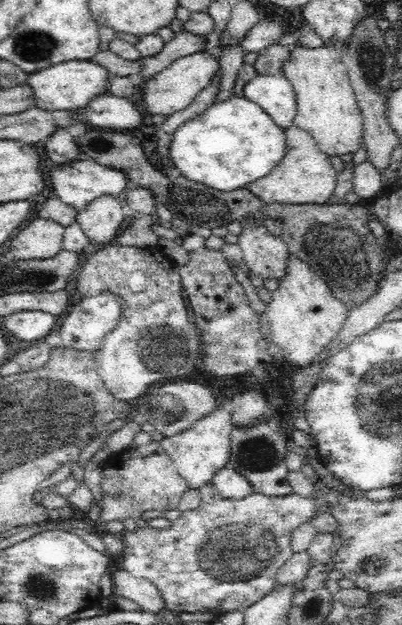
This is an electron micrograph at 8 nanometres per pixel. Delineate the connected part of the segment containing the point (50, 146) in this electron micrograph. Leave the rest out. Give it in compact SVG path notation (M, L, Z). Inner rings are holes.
M68 128L56 129L52 136L43 141L41 147L45 155L55 164L66 164L86 158Z

